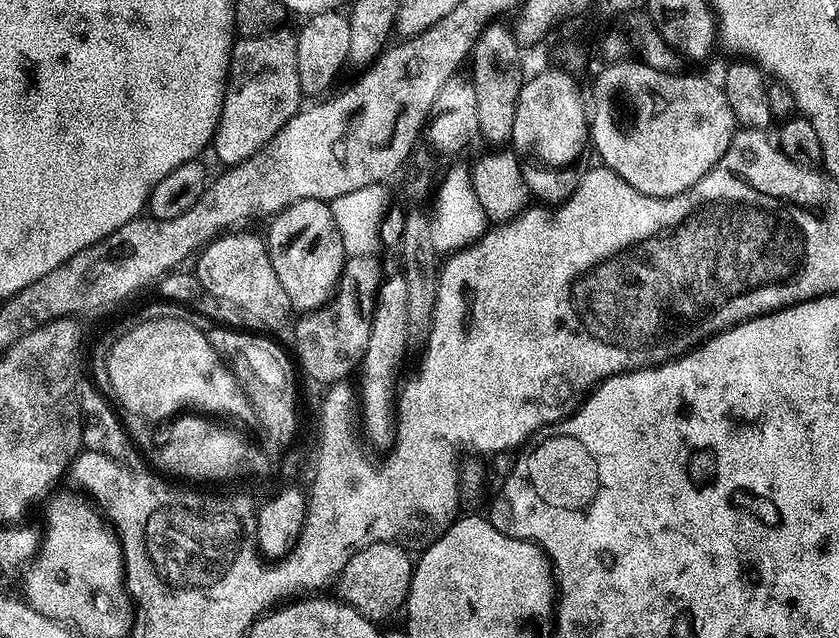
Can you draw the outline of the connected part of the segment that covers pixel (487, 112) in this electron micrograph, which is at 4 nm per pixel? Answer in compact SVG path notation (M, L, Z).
M491 22L480 31L480 37L472 45L470 53L470 79L476 87L478 94L478 126L480 127L480 136L490 140L507 141L514 130L514 110L518 110L518 94L522 90L526 79L524 72L524 60L520 57L522 52L521 44L516 40L516 33L511 27L508 28L502 22Z

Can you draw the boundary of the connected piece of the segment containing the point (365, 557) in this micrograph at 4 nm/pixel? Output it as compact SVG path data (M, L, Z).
M387 540L366 546L350 558L350 562L338 577L339 599L356 608L370 621L381 622L387 616L403 609L408 602L408 591L412 581L413 557L408 557L409 549L399 542Z

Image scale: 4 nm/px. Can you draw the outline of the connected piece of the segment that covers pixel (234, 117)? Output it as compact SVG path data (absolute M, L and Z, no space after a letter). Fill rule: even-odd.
M280 26L258 37L241 36L233 43L222 114L210 145L221 165L240 164L262 150L302 107L297 33L286 27Z

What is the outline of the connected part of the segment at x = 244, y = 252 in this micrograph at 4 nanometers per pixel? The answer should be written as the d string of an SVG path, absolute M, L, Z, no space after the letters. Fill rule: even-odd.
M232 230L221 234L199 249L194 260L194 271L201 289L236 304L249 317L253 316L258 323L265 324L268 328L287 329L294 316L290 294L286 294L282 282L278 282L278 274L274 274L267 243L261 237L259 240L244 231L248 230Z

